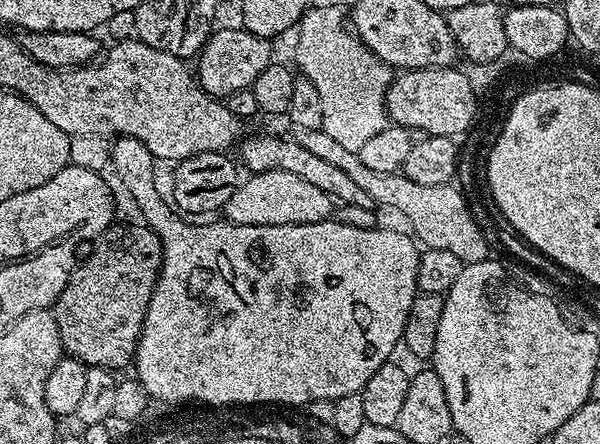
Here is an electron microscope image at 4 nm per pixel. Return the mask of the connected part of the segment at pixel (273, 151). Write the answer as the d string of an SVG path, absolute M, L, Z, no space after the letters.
M252 135L249 139L247 137L241 138L238 143L239 147L239 162L245 168L248 166L249 172L282 169L286 173L295 173L296 176L310 181L310 185L322 189L322 193L326 193L337 204L373 210L374 204L370 196L343 169L338 169L333 163L319 159L315 153L310 153L310 149L306 149L302 144L297 143L295 138L283 139L280 135Z

